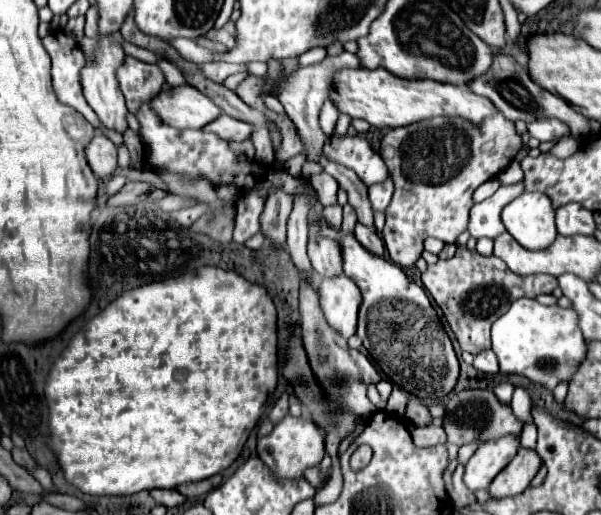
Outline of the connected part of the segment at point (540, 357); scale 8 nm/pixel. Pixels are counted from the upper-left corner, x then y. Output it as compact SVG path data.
M535 299L515 301L509 311L493 323L491 339L503 373L523 375L547 389L555 389L559 381L571 379L585 349L585 339L579 333L579 325L575 325L575 313L571 313L571 307L545 307Z

